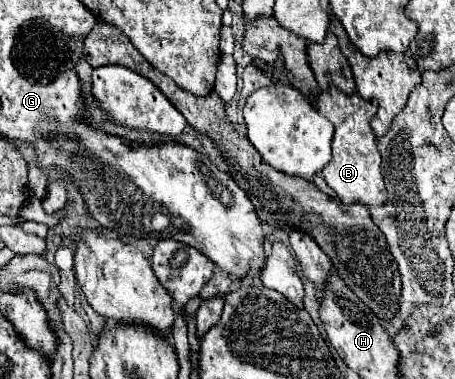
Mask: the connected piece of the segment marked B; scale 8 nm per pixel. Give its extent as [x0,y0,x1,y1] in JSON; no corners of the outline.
[310,84,386,206]

